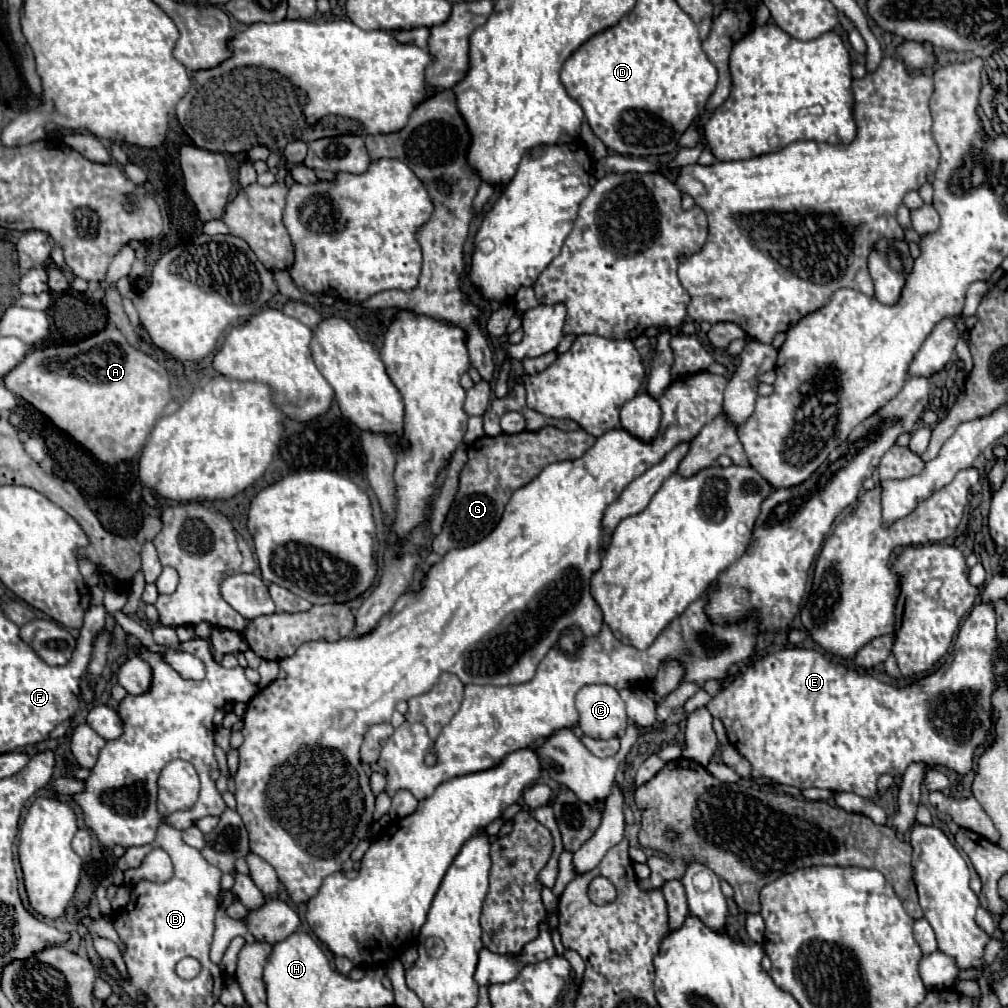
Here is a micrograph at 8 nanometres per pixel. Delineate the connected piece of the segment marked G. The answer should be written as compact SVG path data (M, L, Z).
M544 426L538 432L524 430L514 436L510 434L482 436L476 442L472 442L468 446L470 460L460 472L460 490L448 512L442 532L432 540L432 552L444 556L452 548L464 548L488 536L500 522L504 506L508 504L516 488L526 486L534 476L538 476L552 462L580 458L594 442L596 438L582 428L576 432L564 432L554 426Z

